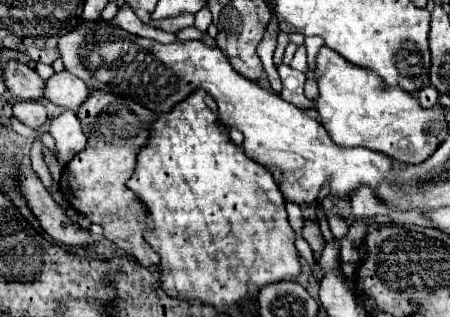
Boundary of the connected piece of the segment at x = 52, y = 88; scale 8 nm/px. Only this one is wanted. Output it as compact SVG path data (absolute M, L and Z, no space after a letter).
M63 70L59 74L53 74L45 82L45 92L43 94L45 94L45 98L49 102L53 102L53 104L57 104L61 108L77 110L85 102L89 92L91 90L87 88L87 84L81 78L77 78L71 72Z

